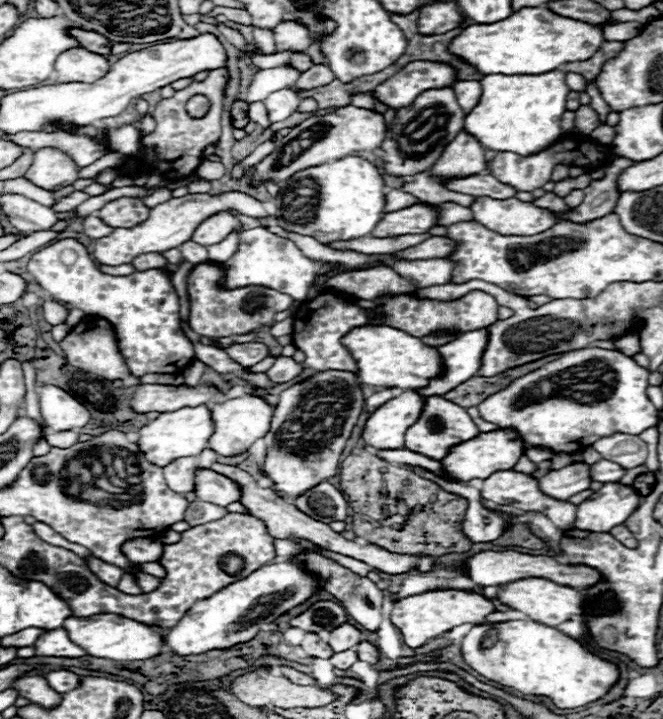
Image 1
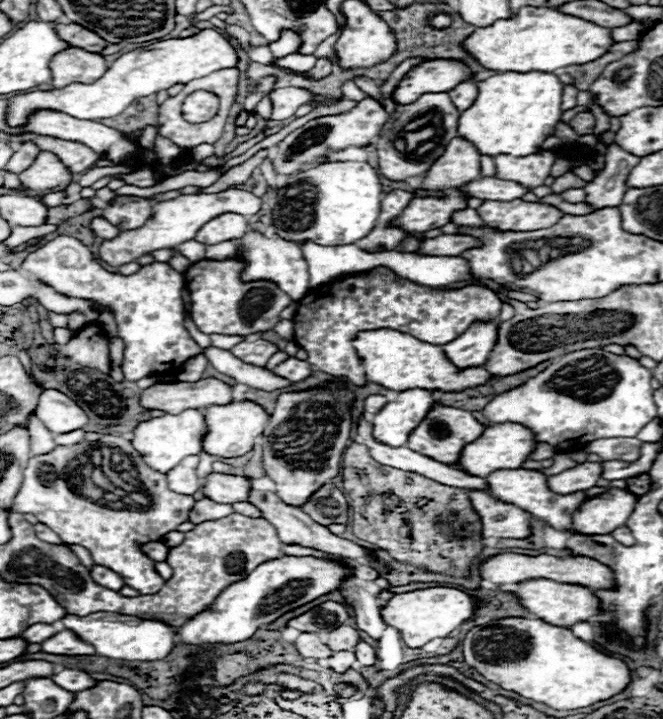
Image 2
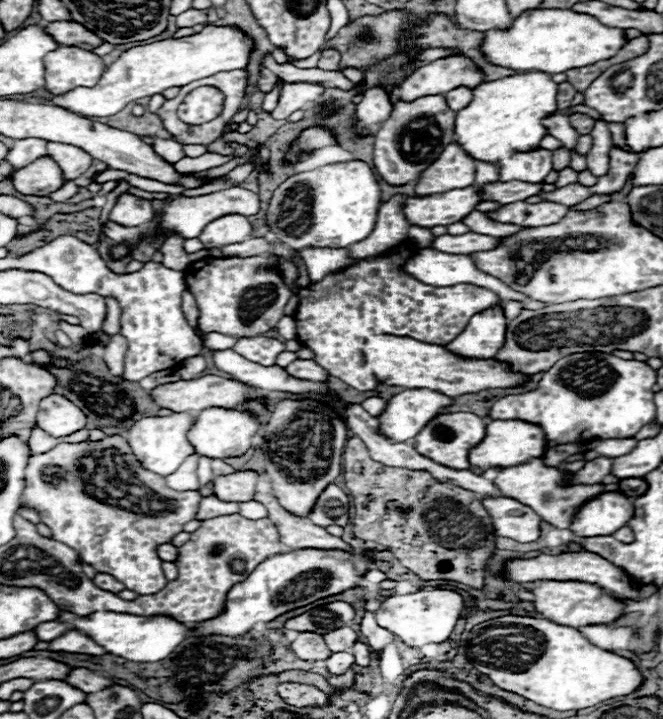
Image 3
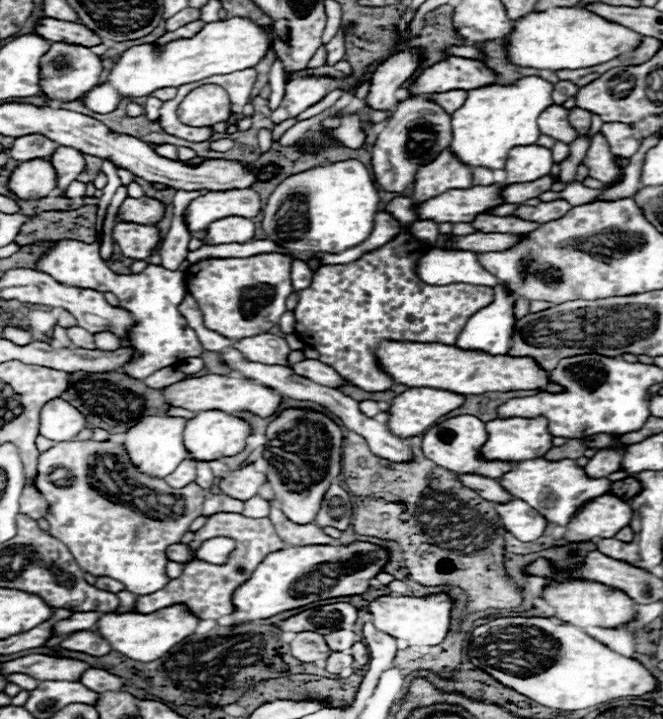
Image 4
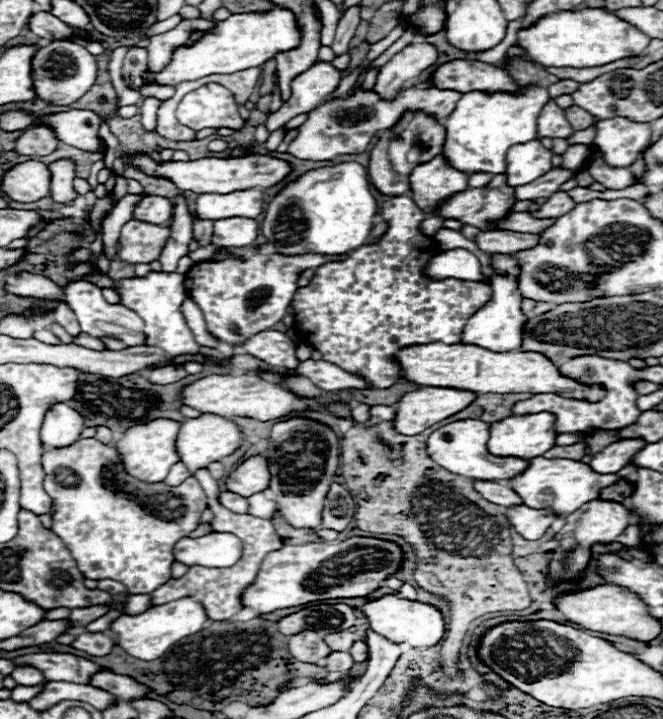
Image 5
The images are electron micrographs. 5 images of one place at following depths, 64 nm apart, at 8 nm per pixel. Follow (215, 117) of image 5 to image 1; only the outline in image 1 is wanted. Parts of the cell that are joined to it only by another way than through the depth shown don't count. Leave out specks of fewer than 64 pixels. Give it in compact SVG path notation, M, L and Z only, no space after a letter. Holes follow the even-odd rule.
M202 94L192 96L192 98L188 100L188 104L186 104L186 112L188 112L192 118L204 118L206 112L208 112L208 108L210 108L210 102L208 102L208 98L202 96Z

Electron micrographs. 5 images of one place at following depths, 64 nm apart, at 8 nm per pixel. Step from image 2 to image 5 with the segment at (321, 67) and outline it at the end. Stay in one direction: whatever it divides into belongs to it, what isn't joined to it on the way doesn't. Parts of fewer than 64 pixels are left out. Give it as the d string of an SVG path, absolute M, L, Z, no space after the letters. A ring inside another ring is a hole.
M360 4L348 8L346 14L344 14L344 16L340 18L340 22L338 22L336 38L334 38L332 46L330 46L330 48L336 52L336 56L348 52L350 40L352 40L352 36L354 36L354 32L356 32L358 24L360 24Z

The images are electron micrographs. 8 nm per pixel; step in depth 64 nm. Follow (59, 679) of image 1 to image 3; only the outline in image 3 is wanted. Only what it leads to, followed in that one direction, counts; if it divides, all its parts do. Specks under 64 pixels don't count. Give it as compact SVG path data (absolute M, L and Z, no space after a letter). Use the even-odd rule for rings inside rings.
M76 668L72 672L72 678L68 678L66 682L70 682L72 686L76 686L76 688L80 688L84 692L98 692L98 690L104 690L104 688L114 684L112 678L102 676L102 674L94 674L88 668Z

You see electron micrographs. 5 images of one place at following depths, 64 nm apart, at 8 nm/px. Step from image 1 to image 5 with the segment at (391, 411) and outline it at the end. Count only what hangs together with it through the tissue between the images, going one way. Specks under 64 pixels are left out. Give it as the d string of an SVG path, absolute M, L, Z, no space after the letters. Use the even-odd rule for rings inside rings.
M418 388L400 398L394 418L394 428L406 436L420 434L432 424L456 412L462 412L474 400L476 394L470 390Z

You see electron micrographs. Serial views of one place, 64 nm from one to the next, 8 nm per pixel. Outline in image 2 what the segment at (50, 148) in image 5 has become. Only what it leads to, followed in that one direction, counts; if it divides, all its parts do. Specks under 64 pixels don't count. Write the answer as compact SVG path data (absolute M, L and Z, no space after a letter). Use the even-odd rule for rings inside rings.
M20 142L14 146L14 154L12 158L8 160L8 164L4 166L4 170L8 172L14 172L14 174L20 174L22 170L26 170L34 160L36 156L40 154L42 150L34 144L34 142Z

